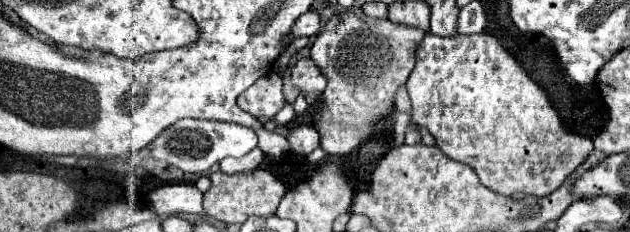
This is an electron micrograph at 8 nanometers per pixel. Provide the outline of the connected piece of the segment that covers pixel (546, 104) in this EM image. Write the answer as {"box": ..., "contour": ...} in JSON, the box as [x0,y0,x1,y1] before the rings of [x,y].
{"box":[407,32,595,196],"contour":[[[427,32],[425,38],[421,40],[421,44],[417,46],[417,52],[415,52],[415,58],[417,58],[417,64],[407,80],[407,92],[409,92],[409,98],[411,98],[411,104],[413,104],[413,122],[419,124],[419,126],[425,126],[431,136],[435,138],[435,146],[439,150],[443,150],[443,154],[447,154],[449,158],[457,160],[457,162],[463,162],[467,166],[471,166],[481,184],[487,186],[489,190],[493,192],[501,192],[505,196],[511,196],[515,192],[521,192],[521,194],[533,194],[533,196],[547,196],[551,192],[555,192],[563,182],[565,178],[569,178],[589,156],[591,152],[595,150],[593,148],[593,140],[583,136],[583,134],[577,134],[577,132],[571,132],[567,128],[561,126],[561,118],[557,118],[557,112],[555,108],[551,106],[547,94],[527,76],[527,72],[517,64],[517,60],[497,42],[495,36],[491,34],[455,34],[455,36],[437,36],[437,34],[431,34]]]}

